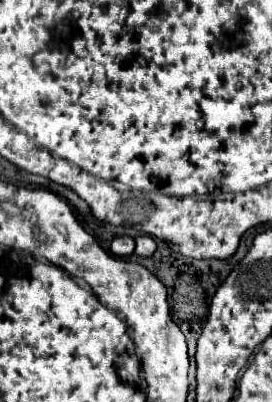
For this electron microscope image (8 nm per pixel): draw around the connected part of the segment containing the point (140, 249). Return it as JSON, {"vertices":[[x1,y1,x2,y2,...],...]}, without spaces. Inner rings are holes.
{"vertices":[[138,237,136,239,136,255,142,255,142,257,150,257,152,253,156,251,156,243,154,243,154,239,152,237]]}

